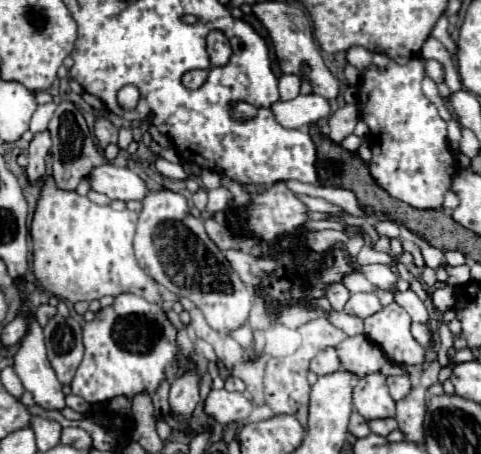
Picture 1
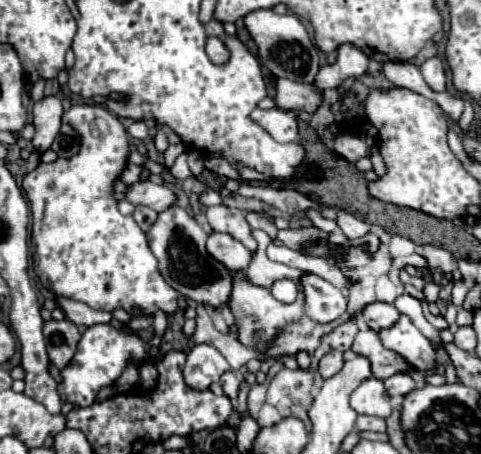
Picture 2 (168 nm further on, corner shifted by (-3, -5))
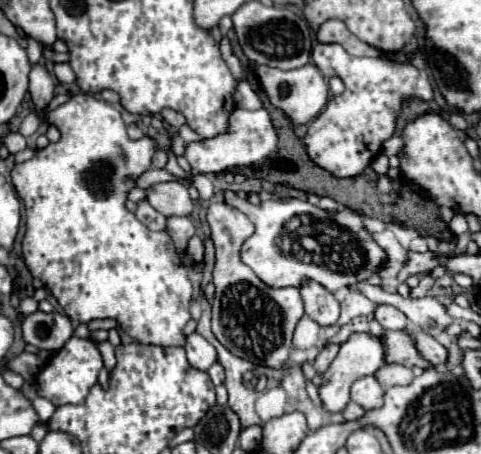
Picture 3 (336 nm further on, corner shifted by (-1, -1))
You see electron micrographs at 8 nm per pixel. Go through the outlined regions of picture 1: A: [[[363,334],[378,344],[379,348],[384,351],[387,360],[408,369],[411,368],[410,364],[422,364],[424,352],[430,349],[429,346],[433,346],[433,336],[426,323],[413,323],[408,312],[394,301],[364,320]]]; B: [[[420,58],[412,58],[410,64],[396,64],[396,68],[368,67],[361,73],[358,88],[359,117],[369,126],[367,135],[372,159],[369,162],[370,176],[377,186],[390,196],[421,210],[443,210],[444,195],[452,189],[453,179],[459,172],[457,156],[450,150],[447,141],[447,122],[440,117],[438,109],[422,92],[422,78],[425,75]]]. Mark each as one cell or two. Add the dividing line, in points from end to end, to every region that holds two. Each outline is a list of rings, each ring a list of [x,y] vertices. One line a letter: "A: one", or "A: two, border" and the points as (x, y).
A: two, border (412, 322), (410, 324), (411, 335), (422, 346), (427, 348)
B: one

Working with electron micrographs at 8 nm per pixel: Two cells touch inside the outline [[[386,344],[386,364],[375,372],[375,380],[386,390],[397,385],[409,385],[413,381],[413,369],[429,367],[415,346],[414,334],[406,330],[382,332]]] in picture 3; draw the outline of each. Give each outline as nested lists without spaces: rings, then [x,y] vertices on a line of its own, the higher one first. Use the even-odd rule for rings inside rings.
[[[406,330],[382,332],[386,344],[386,363],[398,363],[414,369],[429,367],[429,362],[421,357],[418,346],[415,346],[414,334]]]
[[[386,363],[375,372],[375,380],[386,390],[397,385],[409,385],[413,381],[413,369],[398,365],[398,363]]]

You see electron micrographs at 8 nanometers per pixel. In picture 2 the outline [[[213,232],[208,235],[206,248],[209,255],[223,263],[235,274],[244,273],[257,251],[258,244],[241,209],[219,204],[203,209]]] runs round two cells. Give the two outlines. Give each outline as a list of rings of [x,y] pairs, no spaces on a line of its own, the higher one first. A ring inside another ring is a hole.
[[[223,204],[205,208],[203,211],[207,215],[204,221],[209,223],[213,232],[229,233],[233,238],[241,241],[250,253],[255,254],[258,244],[251,234],[252,229],[245,219],[244,211],[231,209]]]
[[[212,232],[208,235],[206,248],[211,257],[223,263],[235,274],[238,274],[237,271],[239,274],[244,273],[254,257],[254,254],[250,253],[241,241],[233,238],[229,233]]]

